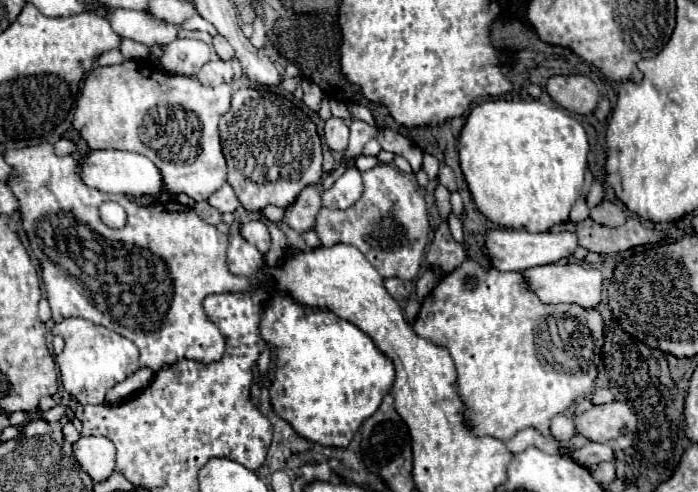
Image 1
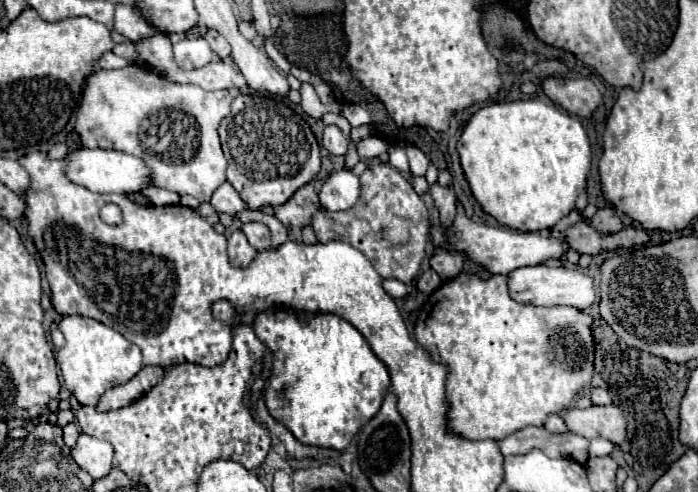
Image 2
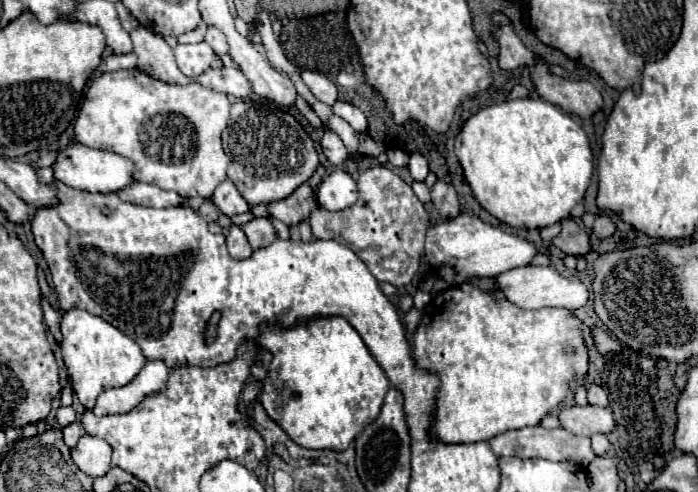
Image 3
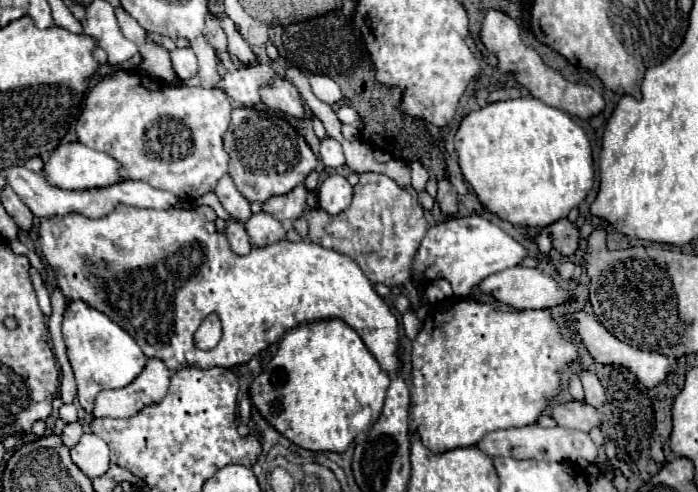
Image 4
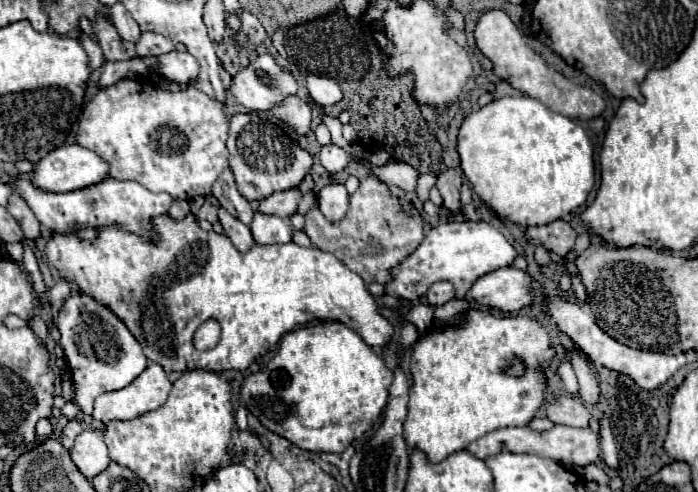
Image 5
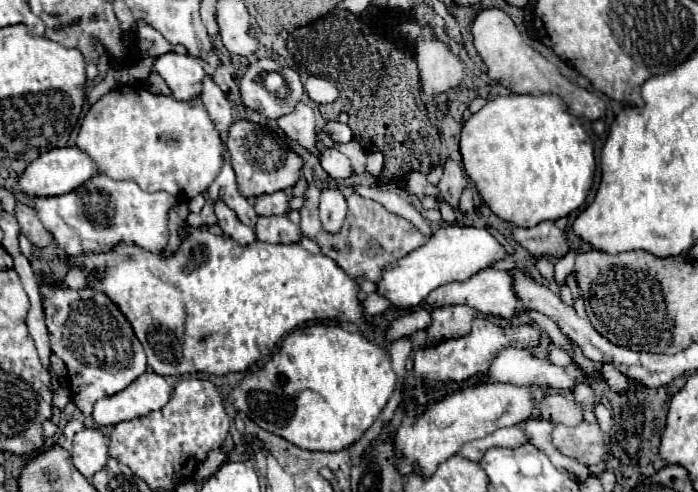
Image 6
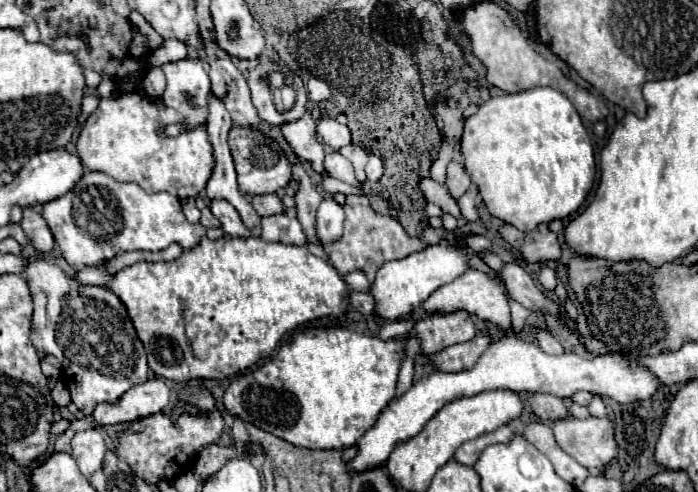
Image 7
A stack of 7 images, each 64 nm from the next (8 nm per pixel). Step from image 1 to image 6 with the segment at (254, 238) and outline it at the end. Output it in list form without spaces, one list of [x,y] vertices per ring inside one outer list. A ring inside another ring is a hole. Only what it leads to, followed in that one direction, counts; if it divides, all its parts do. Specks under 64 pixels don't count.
[[[258,216],[254,232],[258,232],[260,242],[268,244],[292,244],[300,238],[300,228],[288,216]]]

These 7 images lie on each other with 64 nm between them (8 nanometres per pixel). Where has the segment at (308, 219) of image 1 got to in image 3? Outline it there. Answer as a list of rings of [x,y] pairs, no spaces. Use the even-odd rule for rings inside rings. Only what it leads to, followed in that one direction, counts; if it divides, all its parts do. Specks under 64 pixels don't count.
[[[302,184],[288,198],[272,202],[268,206],[268,212],[270,212],[270,216],[274,216],[276,220],[280,220],[288,226],[298,226],[316,208],[318,208],[318,202],[316,202],[314,190],[310,188],[310,184]]]

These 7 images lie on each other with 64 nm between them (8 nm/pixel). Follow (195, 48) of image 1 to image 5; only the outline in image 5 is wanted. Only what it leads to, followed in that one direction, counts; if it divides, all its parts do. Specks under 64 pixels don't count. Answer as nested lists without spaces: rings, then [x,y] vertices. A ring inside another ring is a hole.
[[[168,52],[158,56],[158,74],[176,84],[188,84],[198,76],[198,62],[188,52]]]

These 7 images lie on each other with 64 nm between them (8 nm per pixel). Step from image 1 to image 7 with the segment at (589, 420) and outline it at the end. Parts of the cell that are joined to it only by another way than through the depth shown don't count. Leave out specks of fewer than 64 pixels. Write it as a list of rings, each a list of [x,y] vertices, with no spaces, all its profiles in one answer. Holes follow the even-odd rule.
[[[534,394],[530,400],[532,412],[542,420],[542,422],[554,422],[554,420],[566,420],[572,418],[568,406],[564,404],[562,398],[552,396],[552,394]]]

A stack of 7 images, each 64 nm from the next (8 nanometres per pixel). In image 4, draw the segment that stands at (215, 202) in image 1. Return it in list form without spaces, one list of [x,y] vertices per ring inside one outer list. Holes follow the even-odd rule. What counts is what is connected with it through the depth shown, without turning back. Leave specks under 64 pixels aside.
[[[228,174],[220,178],[220,182],[218,182],[218,186],[216,186],[214,192],[216,192],[218,200],[222,202],[224,210],[226,210],[230,216],[238,218],[240,222],[246,222],[246,220],[252,216],[252,212],[250,212],[250,202],[236,190],[236,186],[234,186],[234,182],[232,182],[232,178],[230,178]]]

